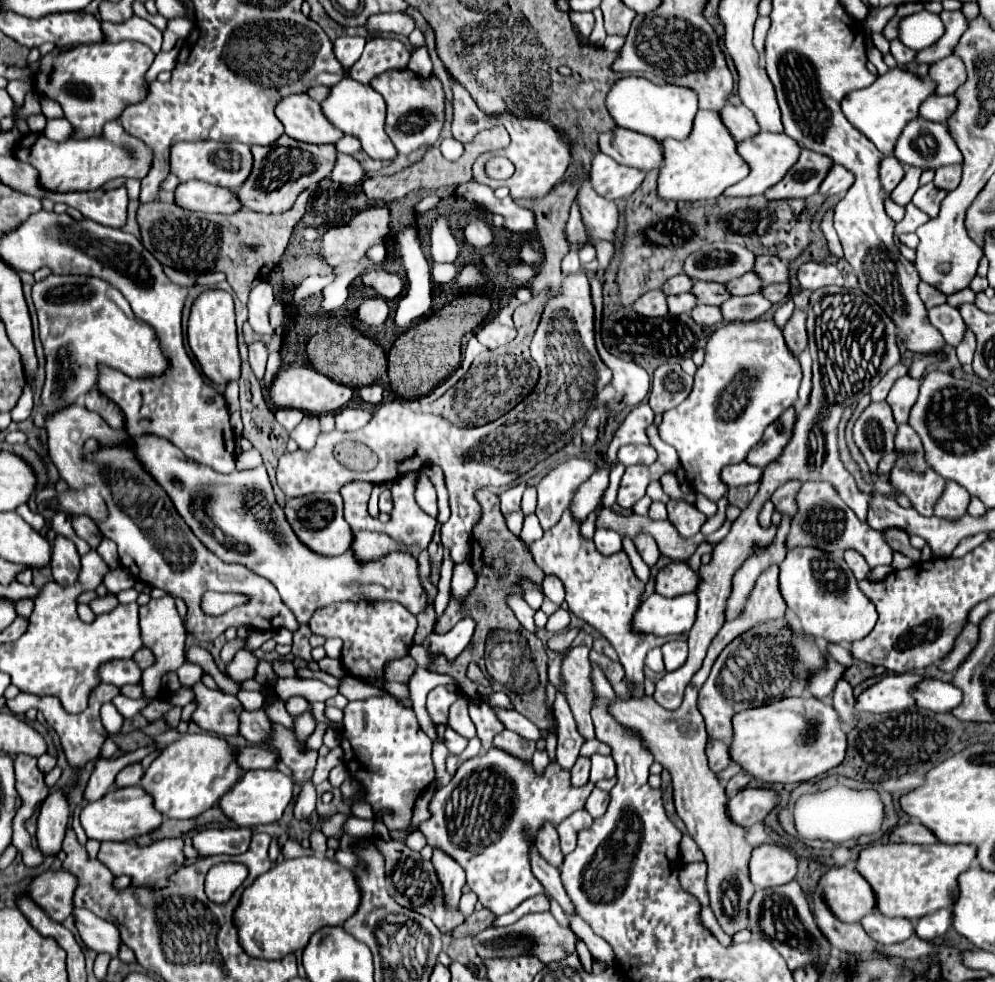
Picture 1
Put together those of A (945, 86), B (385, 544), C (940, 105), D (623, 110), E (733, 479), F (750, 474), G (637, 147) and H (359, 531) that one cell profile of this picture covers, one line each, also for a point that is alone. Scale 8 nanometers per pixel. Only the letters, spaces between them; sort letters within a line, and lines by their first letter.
A
B H
C
D
E F
G

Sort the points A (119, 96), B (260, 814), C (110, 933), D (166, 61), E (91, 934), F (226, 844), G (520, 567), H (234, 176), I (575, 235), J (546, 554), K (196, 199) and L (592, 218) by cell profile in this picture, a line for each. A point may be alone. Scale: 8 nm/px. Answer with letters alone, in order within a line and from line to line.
A
B
C E
D
F
G
H
I
J
K
L

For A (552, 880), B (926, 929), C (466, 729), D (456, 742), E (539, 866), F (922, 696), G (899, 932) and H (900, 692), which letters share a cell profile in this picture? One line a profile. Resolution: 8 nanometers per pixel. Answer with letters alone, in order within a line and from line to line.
A E
B
C
D
F
G
H

